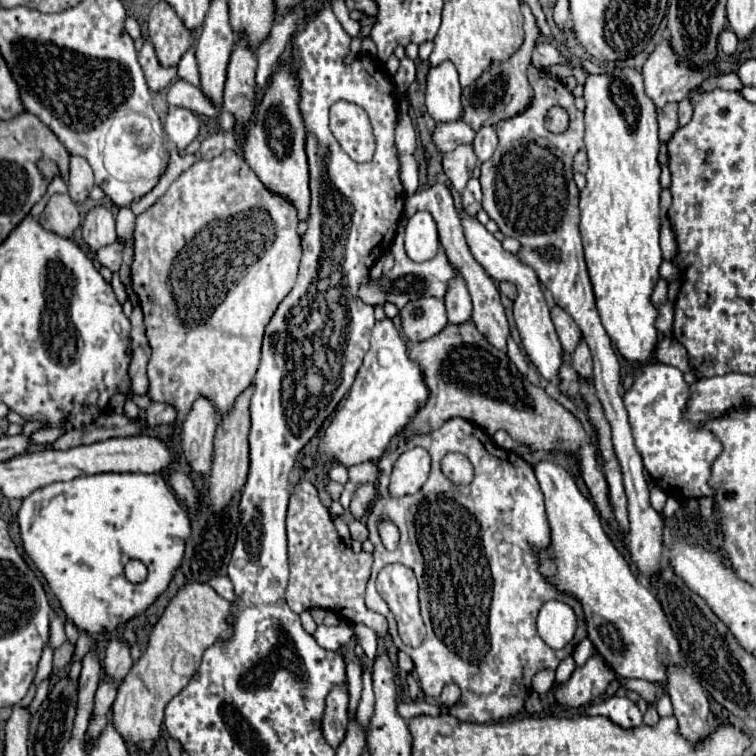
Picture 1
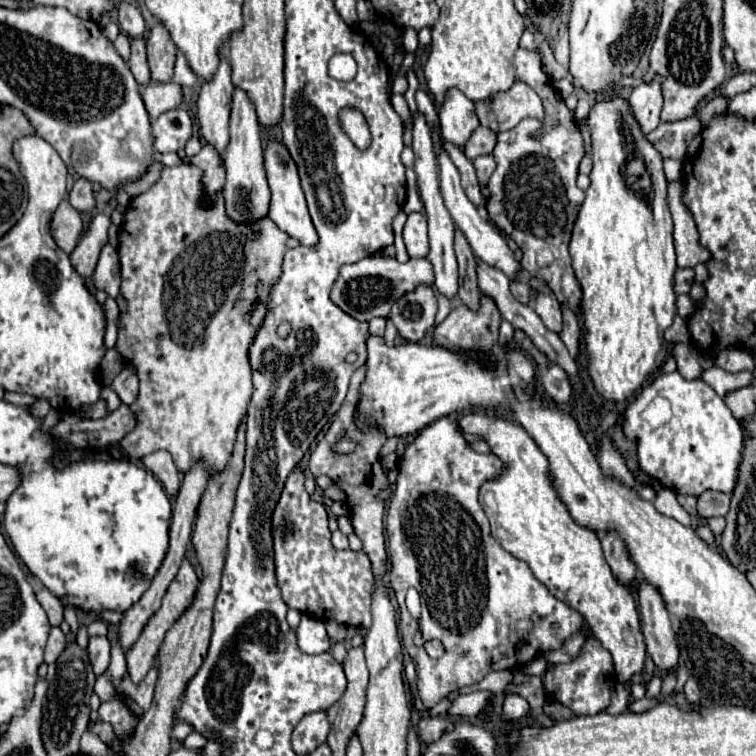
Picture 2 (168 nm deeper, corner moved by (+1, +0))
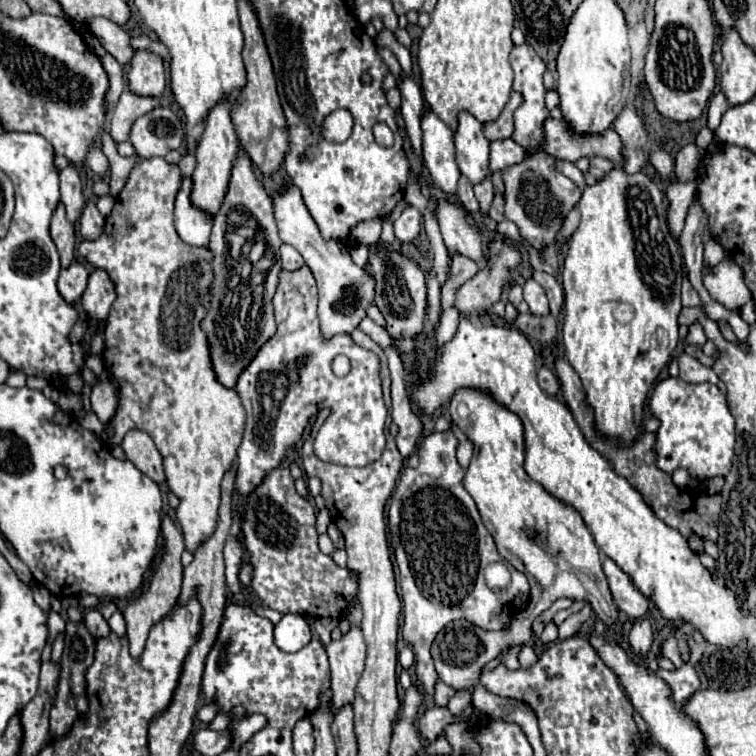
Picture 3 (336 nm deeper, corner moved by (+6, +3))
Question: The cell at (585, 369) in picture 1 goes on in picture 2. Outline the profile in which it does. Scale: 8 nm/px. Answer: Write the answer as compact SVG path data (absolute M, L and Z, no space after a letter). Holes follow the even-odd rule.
M562 307L562 315L564 315L564 329L560 331L560 339L568 347L570 355L574 359L578 359L578 355L580 355L580 335L582 335L580 325L578 325L578 317L566 307Z

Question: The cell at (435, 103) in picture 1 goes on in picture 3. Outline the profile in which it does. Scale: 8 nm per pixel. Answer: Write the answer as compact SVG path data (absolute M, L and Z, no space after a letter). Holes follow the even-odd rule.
M471 114L459 116L455 132L455 154L461 174L471 186L481 184L489 174L489 140L483 136L483 126Z

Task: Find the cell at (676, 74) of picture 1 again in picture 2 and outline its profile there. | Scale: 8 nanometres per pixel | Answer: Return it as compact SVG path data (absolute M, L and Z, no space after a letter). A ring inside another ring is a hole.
M654 75L652 81L644 81L636 89L632 89L628 101L632 107L632 113L636 115L636 121L640 123L644 133L650 133L660 123L660 111L662 111L662 75Z

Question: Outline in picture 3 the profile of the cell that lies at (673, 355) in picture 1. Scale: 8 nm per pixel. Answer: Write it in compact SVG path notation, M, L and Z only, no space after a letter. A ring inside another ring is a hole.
M689 354L679 356L679 378L685 382L693 382L693 384L699 384L699 382L715 383L723 394L726 394L725 384L719 380L713 370L703 366L699 360L691 358Z

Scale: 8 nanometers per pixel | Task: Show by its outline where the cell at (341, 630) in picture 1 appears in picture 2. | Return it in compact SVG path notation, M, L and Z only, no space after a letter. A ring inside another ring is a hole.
M302 615L302 621L296 629L298 635L298 647L304 653L326 653L330 651L330 637L326 635L324 621L312 617L312 615Z

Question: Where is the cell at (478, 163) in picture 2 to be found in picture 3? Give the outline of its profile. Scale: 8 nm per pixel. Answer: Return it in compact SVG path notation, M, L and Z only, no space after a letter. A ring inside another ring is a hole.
M487 178L483 184L475 186L475 196L479 200L483 216L489 216L489 208L491 208L491 202L493 202L493 184L491 184L491 178Z

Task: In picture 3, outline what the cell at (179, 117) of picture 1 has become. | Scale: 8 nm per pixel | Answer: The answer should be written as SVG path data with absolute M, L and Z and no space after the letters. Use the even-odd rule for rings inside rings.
M157 106L133 122L131 132L129 132L129 140L131 140L139 158L165 156L169 150L179 150L183 146L183 126L173 110Z

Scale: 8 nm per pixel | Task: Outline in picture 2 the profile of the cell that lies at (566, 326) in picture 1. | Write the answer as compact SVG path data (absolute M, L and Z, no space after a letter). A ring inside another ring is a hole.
M538 293L536 301L534 301L534 309L550 331L554 331L554 333L562 331L562 309L554 295Z

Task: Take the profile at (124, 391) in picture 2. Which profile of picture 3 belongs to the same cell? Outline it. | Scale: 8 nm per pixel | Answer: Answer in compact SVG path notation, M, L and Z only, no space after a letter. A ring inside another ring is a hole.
M95 384L91 392L91 408L99 420L111 420L117 408L117 390L111 384Z

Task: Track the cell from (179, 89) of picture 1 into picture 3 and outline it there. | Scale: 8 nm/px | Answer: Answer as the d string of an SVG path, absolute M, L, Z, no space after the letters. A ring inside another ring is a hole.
M123 92L117 106L113 108L113 116L111 116L111 126L109 126L109 134L115 140L115 144L121 144L127 140L127 132L133 124L133 120L137 120L139 116L151 112L155 106L159 104L159 100L155 98L143 98L143 96L135 96L131 92Z

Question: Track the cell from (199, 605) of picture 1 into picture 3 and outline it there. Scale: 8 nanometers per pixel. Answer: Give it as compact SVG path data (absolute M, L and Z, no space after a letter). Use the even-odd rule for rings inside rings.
M163 516L161 520L161 536L163 536L163 556L161 562L155 566L151 578L149 578L149 588L145 592L139 592L135 598L131 598L123 610L125 622L127 622L127 638L131 644L131 654L139 656L143 652L143 644L147 640L147 632L151 630L151 624L159 622L167 612L173 608L173 604L179 598L181 592L181 578L183 578L183 566L181 566L181 554L185 550L183 544L183 534L175 526L171 516Z

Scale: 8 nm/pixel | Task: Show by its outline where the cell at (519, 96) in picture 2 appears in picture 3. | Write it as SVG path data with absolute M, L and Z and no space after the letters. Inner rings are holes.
M511 92L511 100L509 100L507 106L503 108L499 120L483 126L483 132L485 132L485 138L487 138L487 140L493 142L493 140L511 138L511 134L513 134L513 112L519 108L521 102L523 102L523 98L521 98L517 92Z

